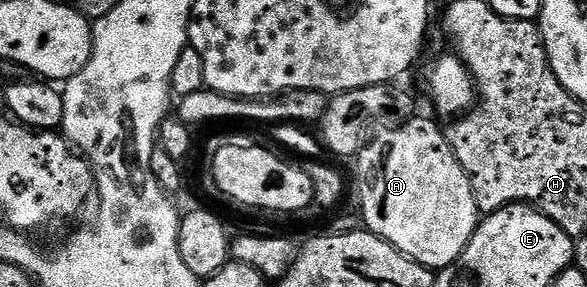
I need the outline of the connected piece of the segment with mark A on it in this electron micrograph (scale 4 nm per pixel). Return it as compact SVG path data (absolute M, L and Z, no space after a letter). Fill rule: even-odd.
M414 118L398 128L381 130L378 133L355 157L357 192L361 195L364 227L424 268L440 270L447 267L459 258L459 254L463 254L479 223L475 194L463 166L459 166L444 131L440 127L437 129L429 120Z

